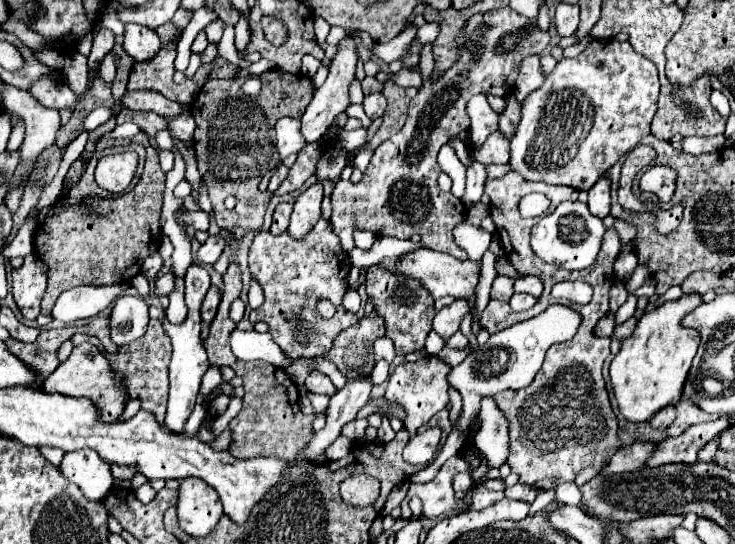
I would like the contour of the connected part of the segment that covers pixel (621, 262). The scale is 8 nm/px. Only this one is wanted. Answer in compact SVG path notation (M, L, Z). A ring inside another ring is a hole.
M621 254L615 260L615 276L623 278L625 274L631 274L637 268L637 256L635 254Z

